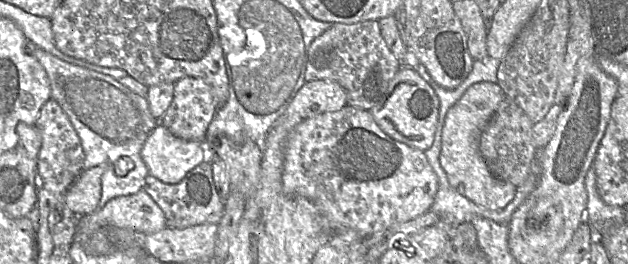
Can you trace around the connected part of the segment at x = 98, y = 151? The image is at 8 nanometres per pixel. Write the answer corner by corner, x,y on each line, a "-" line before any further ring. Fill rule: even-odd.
31,45
31,49
48,75
51,98
61,106
81,140
85,154
84,170
96,166
104,170
97,209
102,209
114,198
144,189
149,170
141,157
141,150
159,124
150,113
147,98
136,94
110,75
67,63
35,45
-
121,158
129,159
130,166
125,176
115,172
116,161

